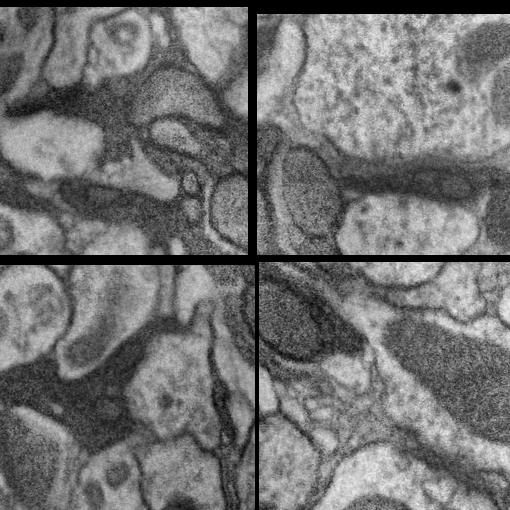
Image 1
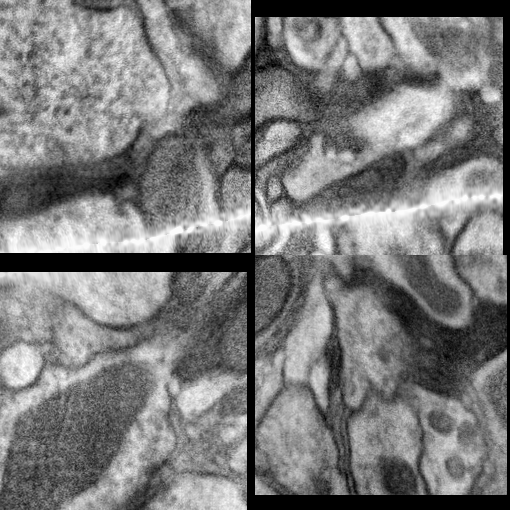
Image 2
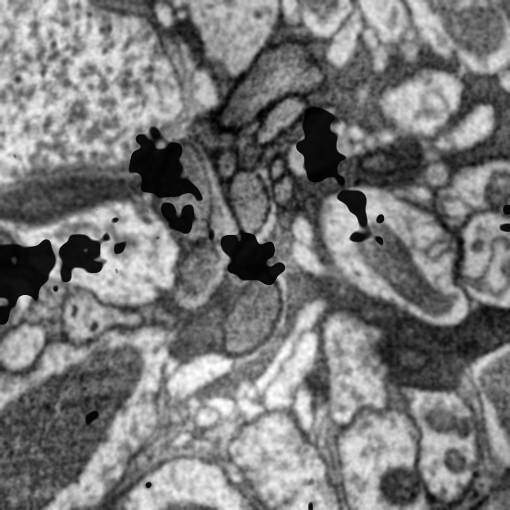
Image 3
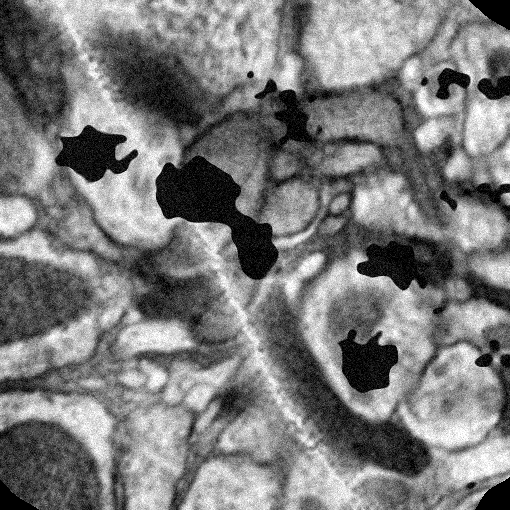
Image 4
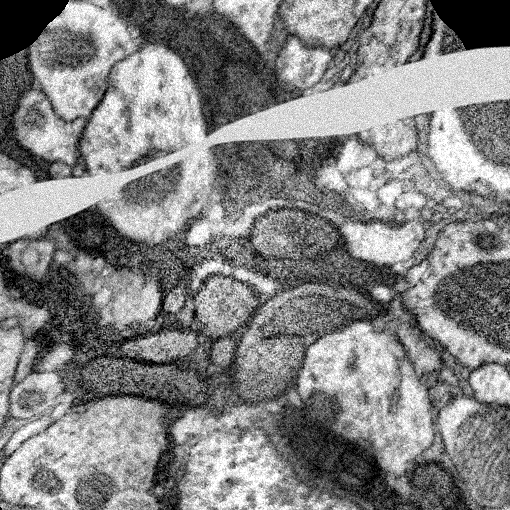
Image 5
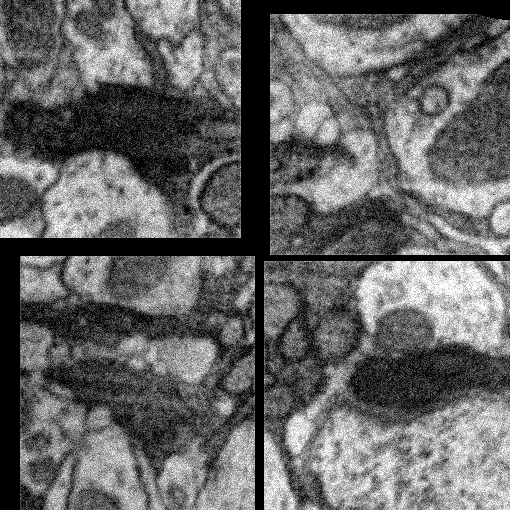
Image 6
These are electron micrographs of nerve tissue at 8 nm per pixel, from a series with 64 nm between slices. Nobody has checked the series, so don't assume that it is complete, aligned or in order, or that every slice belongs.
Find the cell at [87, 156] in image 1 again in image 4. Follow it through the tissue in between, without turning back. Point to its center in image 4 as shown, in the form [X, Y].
[470, 223]

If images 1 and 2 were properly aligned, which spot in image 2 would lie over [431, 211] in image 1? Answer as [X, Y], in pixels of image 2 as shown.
[46, 225]

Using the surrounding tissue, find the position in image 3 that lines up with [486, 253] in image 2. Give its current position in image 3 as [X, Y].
[488, 241]

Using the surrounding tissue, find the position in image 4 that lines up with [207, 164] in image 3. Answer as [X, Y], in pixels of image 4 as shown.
[265, 148]

